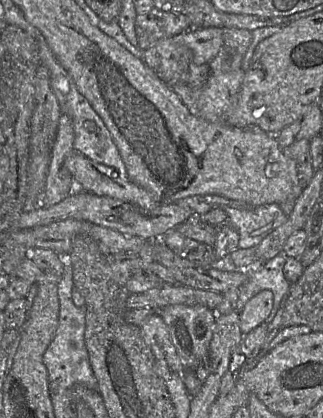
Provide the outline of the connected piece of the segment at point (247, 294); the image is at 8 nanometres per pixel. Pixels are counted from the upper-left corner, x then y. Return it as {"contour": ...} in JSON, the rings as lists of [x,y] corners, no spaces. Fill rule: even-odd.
{"contour":[[[283,252],[275,257],[257,264],[256,267],[240,268],[248,273],[248,280],[238,289],[236,311],[240,313],[246,302],[262,290],[270,290],[273,293],[273,308],[265,323],[270,324],[278,312],[282,301],[286,300],[291,284],[285,279],[283,268],[286,261]]]}

